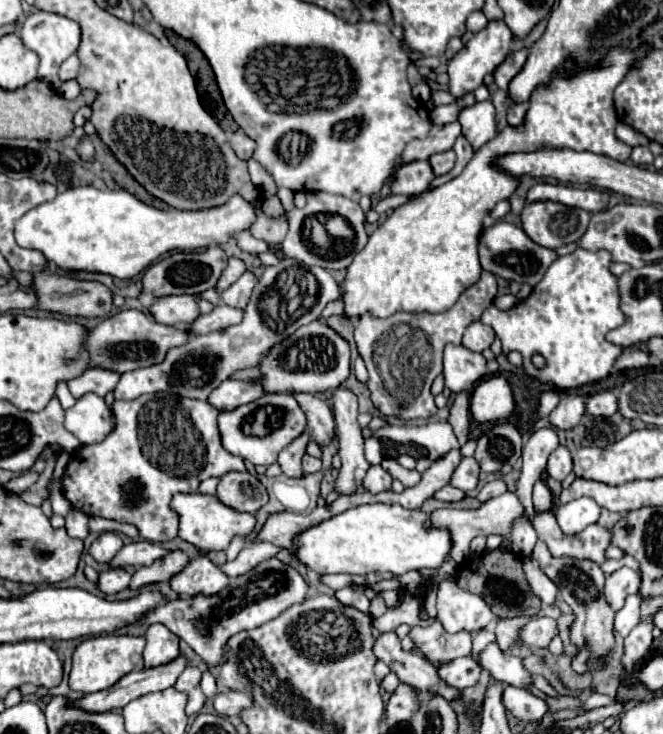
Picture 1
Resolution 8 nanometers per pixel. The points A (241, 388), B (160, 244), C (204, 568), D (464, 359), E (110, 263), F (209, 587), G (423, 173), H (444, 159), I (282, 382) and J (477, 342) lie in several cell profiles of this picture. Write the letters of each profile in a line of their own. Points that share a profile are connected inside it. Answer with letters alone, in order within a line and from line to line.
A
B E
C F
D
G
H
I
J

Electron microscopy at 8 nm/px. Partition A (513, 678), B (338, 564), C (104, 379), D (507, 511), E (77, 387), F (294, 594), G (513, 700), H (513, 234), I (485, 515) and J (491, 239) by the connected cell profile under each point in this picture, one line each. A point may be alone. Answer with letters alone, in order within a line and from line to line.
A
B
C E
D I
F
G
H J

